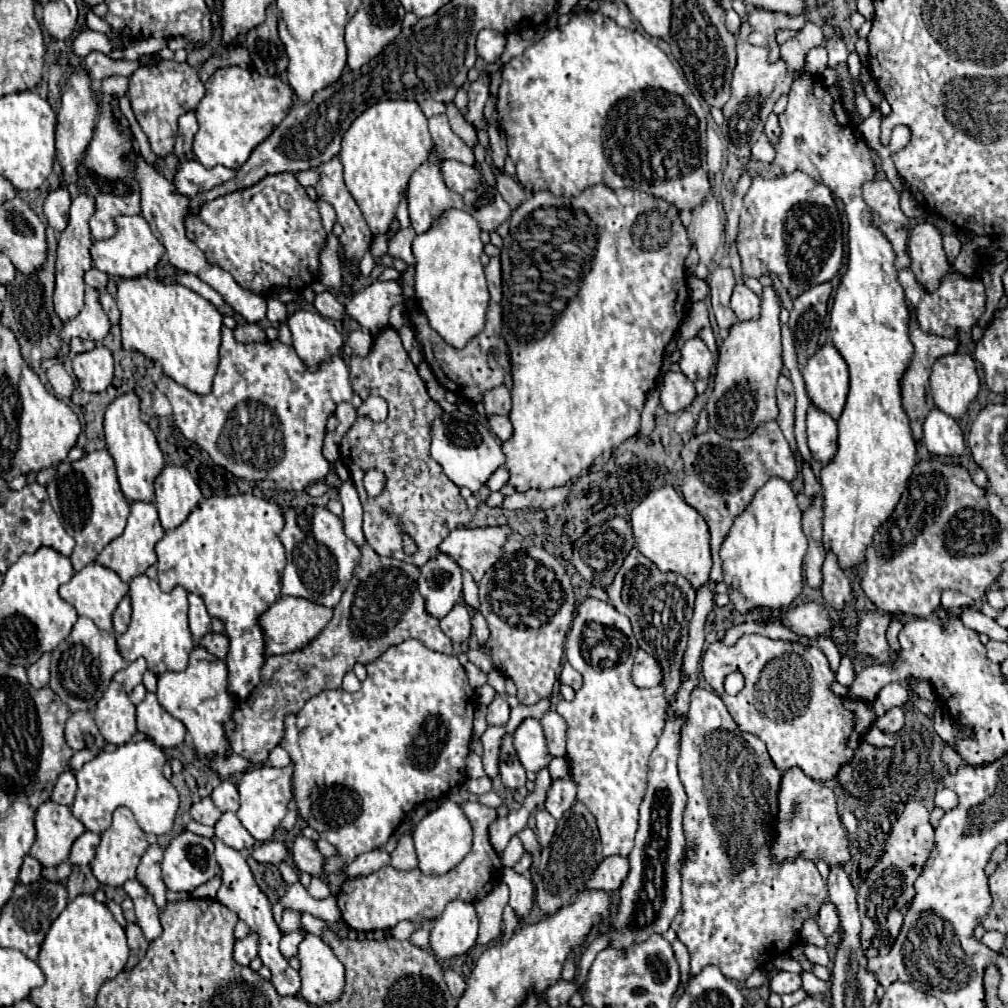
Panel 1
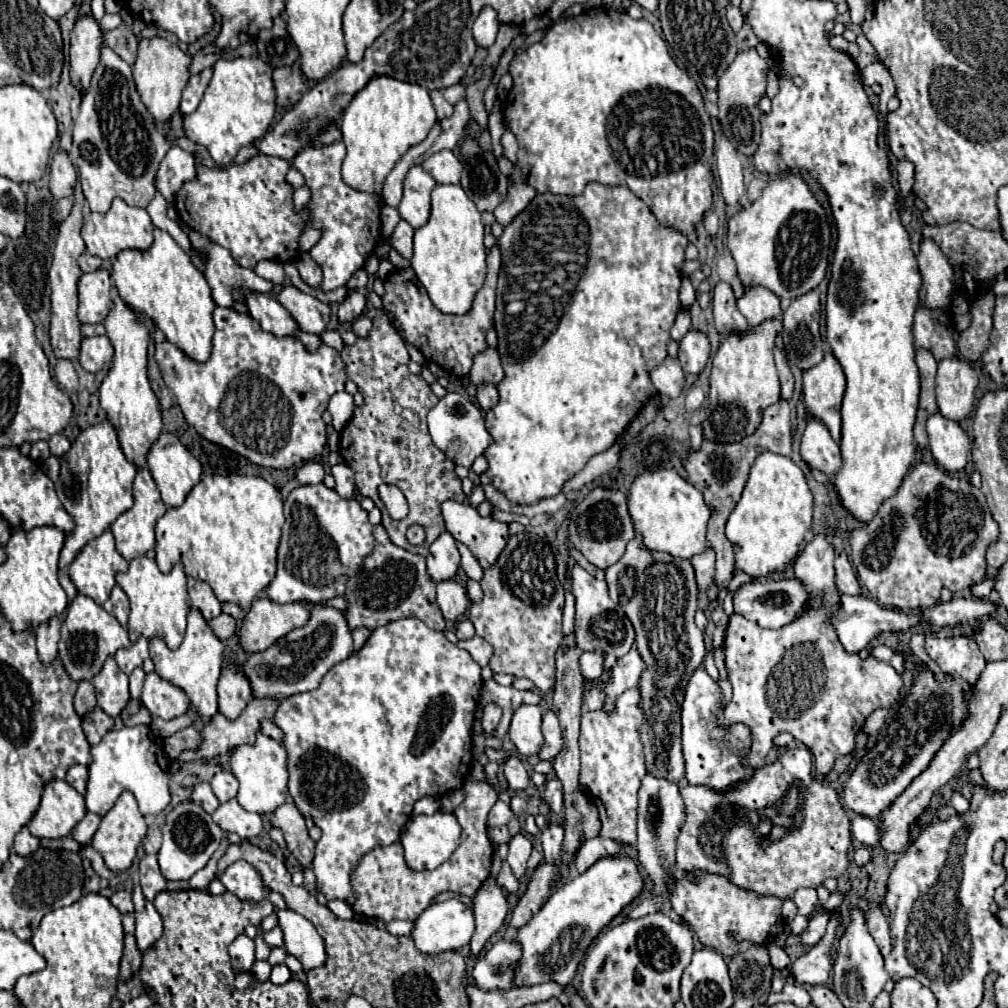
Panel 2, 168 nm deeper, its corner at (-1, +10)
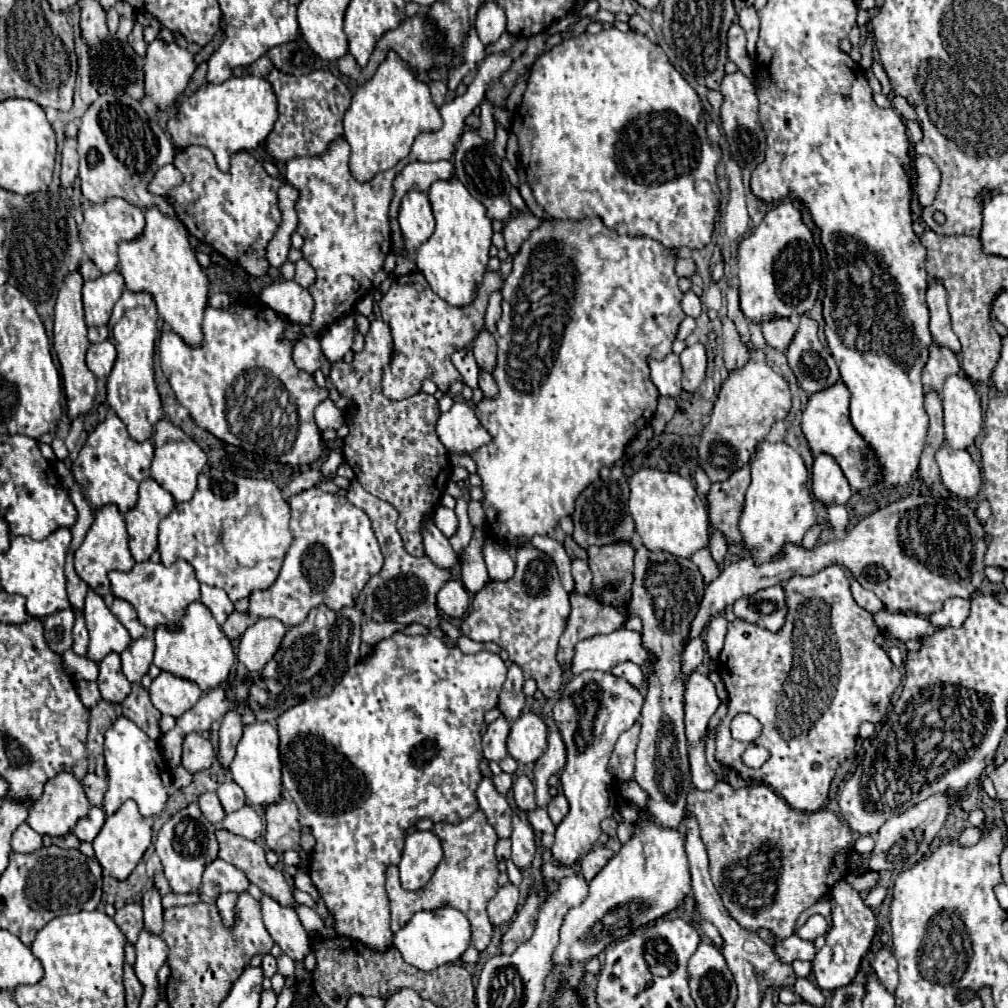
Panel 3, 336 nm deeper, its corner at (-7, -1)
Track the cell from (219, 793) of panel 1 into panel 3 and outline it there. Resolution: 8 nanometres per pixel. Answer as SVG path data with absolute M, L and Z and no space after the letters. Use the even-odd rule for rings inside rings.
M228 778L228 780L216 790L216 794L218 794L220 804L224 806L226 814L232 814L232 812L236 812L238 808L242 808L242 806L246 804L246 798L244 798L242 788L240 788L232 778Z

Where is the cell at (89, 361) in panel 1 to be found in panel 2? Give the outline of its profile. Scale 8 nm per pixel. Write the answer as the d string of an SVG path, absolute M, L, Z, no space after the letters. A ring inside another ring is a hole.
M106 335L82 339L78 361L84 371L98 373L106 363L110 363L112 357L114 357L114 347Z

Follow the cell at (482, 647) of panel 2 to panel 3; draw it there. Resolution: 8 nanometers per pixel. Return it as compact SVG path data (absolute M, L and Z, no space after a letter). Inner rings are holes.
M460 636L460 640L456 642L456 646L458 646L462 652L466 652L466 654L476 654L476 652L480 652L480 650L484 648L482 642L468 640L468 636Z

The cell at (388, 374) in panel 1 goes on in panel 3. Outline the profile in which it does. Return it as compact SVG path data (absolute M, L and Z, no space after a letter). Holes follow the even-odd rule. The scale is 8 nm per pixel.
M374 320L370 324L368 334L364 336L366 344L364 350L354 354L352 362L334 362L330 368L330 376L332 376L332 384L336 386L336 390L348 398L352 402L352 410L348 416L348 426L350 432L344 438L344 460L348 466L352 466L356 478L360 480L362 488L370 494L374 494L376 498L388 500L396 510L398 510L398 532L404 540L404 548L412 554L412 556L424 556L424 546L422 546L422 518L432 514L432 508L436 508L440 504L440 496L444 492L446 480L450 476L450 462L448 462L448 454L444 444L440 444L438 436L436 436L436 420L440 416L438 410L438 400L430 394L416 394L412 398L394 402L384 398L382 388L380 388L380 376L382 376L382 368L390 362L392 358L392 336L390 336L390 328L388 324L384 324L382 320Z

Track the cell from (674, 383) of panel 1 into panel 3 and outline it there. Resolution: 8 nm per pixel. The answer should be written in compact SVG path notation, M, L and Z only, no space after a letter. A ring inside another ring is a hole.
M668 354L662 360L654 360L648 358L648 368L650 368L650 378L654 382L654 386L658 388L658 392L662 396L672 396L678 398L682 392L682 366L676 354Z

